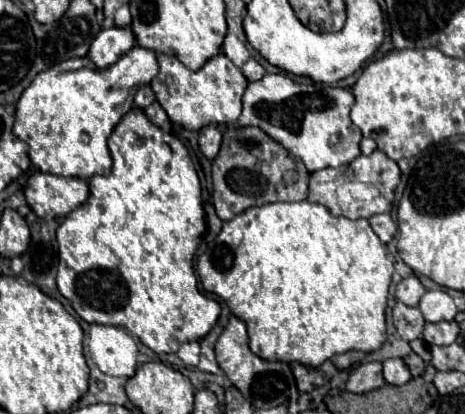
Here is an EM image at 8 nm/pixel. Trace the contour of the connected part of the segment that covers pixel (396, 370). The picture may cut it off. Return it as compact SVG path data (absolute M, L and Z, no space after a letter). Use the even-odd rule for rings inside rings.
M386 359L384 363L384 381L390 385L404 385L410 381L410 371L402 359Z

